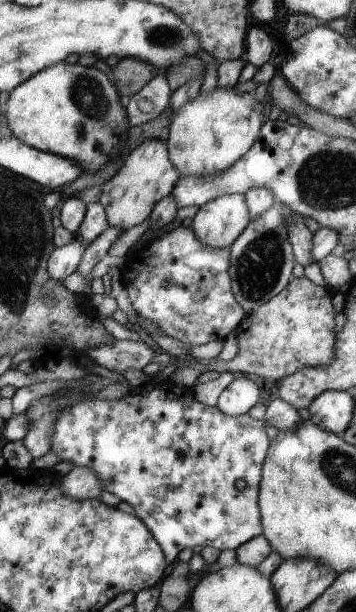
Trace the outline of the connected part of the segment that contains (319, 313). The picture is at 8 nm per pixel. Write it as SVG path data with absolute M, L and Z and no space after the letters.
M305 276L292 277L283 289L269 301L249 312L239 322L236 333L238 354L231 361L215 358L207 365L195 361L191 368L181 365L172 372L168 380L179 387L192 387L199 374L206 371L225 372L235 375L247 373L257 375L261 380L277 383L281 378L303 368L327 367L334 358L335 331L333 331L332 295L323 286L314 285Z

